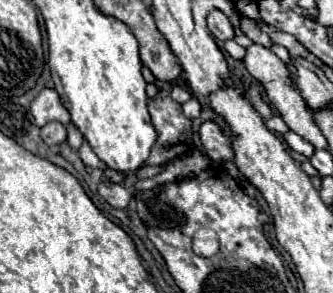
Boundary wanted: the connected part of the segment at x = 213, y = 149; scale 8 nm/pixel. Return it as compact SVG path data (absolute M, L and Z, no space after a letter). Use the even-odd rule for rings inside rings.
M202 122L200 126L200 142L204 146L204 152L212 160L234 160L234 150L230 144L230 138L214 124L214 122Z

